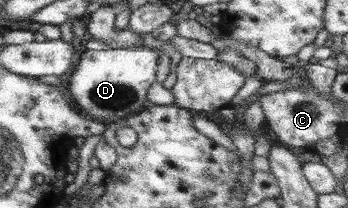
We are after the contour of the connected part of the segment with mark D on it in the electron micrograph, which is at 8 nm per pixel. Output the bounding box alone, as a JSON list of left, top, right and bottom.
[68,44,156,124]

